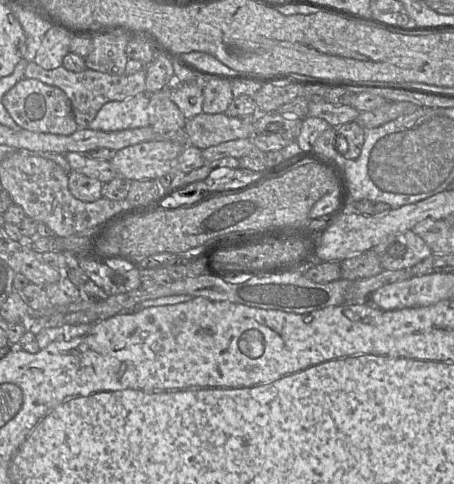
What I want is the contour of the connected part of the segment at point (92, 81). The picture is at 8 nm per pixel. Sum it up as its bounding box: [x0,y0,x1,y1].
[24,61,147,129]

